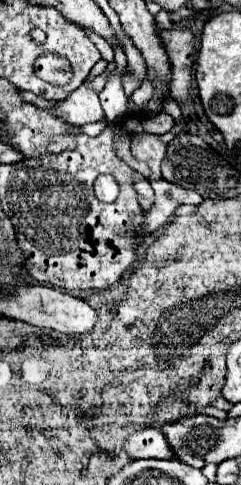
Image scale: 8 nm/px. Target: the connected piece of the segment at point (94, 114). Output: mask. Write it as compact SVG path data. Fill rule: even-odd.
M89 73L85 83L69 95L67 101L61 101L55 111L63 113L63 119L71 125L85 125L85 123L95 123L95 121L107 121L105 111L99 103L99 95L91 87L95 73Z

